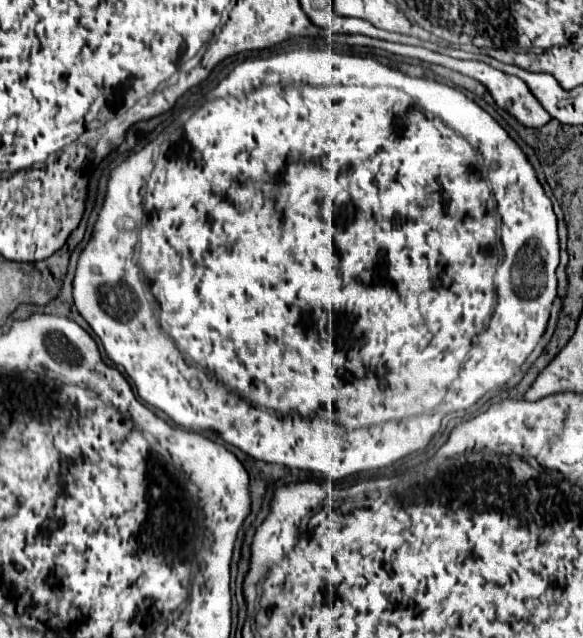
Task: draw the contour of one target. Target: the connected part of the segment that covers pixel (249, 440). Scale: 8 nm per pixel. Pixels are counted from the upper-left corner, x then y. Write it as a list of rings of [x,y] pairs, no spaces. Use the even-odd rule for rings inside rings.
[[[327,47],[301,48],[237,63],[235,70],[217,88],[209,91],[203,106],[199,106],[185,122],[179,118],[169,126],[165,138],[167,140],[161,142],[161,146],[159,140],[148,143],[111,172],[93,238],[77,264],[73,298],[77,310],[99,336],[113,364],[125,368],[141,400],[163,410],[162,414],[166,416],[160,417],[170,426],[195,432],[217,432],[227,444],[237,446],[255,460],[309,470],[337,482],[363,470],[389,466],[407,454],[423,450],[439,430],[441,418],[449,414],[441,412],[442,408],[451,412],[471,408],[481,396],[505,384],[541,340],[551,304],[557,296],[557,218],[551,200],[545,196],[523,150],[485,110],[459,90],[427,78],[411,78],[379,64],[370,56],[343,54]],[[155,152],[159,152],[159,156],[151,170],[151,156],[155,156]],[[309,416],[325,416],[329,420],[301,420]]]

